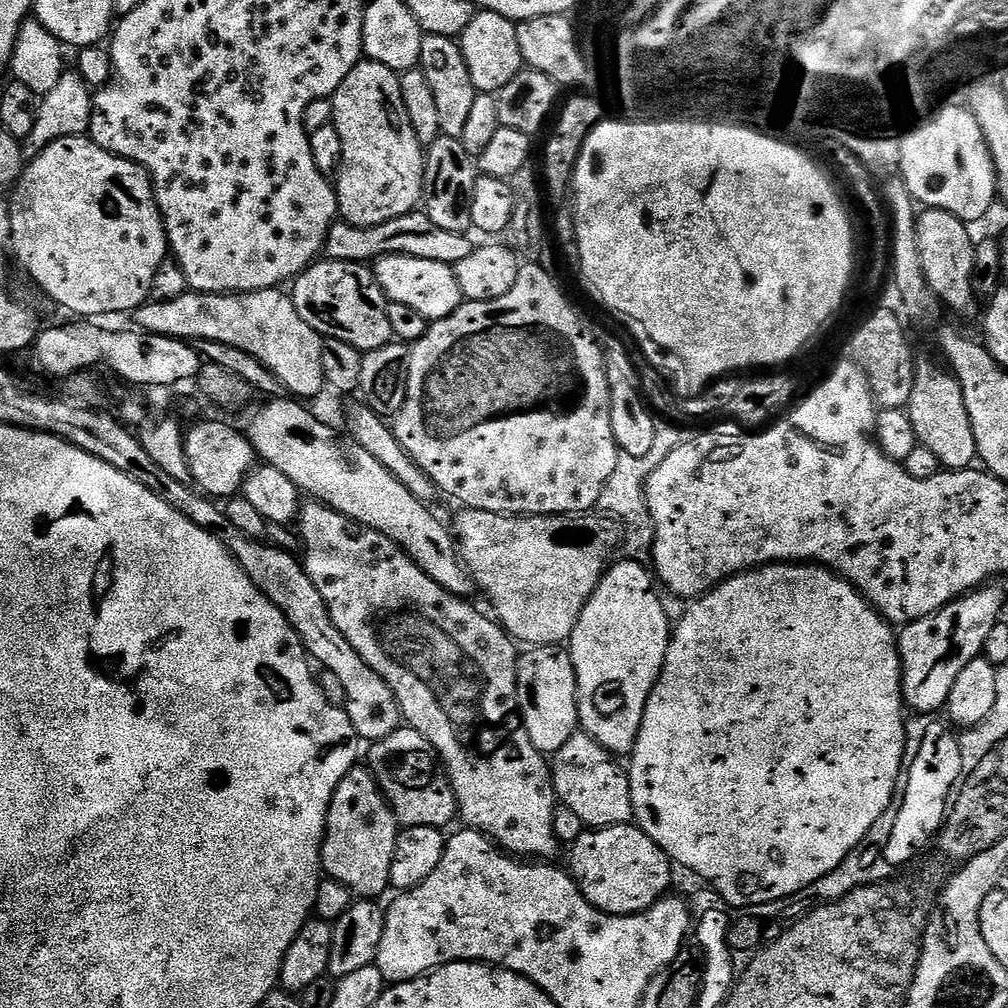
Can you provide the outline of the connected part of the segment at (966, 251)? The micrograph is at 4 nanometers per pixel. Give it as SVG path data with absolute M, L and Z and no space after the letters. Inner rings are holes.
M930 208L921 211L916 218L918 254L922 258L922 270L933 297L938 298L952 312L968 312L978 303L974 291L974 236L968 233L969 225L946 210Z

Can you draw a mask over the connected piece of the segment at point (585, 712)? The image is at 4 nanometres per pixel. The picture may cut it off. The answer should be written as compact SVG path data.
M617 559L605 571L594 594L590 594L578 618L578 626L574 626L570 641L572 665L576 671L576 701L580 728L616 758L627 757L638 738L642 714L646 710L646 702L654 686L660 681L660 671L664 669L670 639L668 612L656 593L657 585L654 583L653 573L636 559L623 559Z

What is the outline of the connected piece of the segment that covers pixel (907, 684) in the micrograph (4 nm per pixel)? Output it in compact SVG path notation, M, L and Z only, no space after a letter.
M981 586L976 589L975 592L968 592L965 596L959 596L957 600L951 600L944 608L939 608L937 612L932 612L926 618L921 620L915 620L909 624L903 625L898 632L898 647L900 649L900 673L902 674L902 694L904 695L904 703L909 709L912 708L916 712L936 712L947 705L950 698L950 690L954 688L954 678L958 678L958 674L970 666L970 662L977 659L984 651L984 643L986 642L987 635L990 634L990 630L994 630L994 626L1001 619L1000 611L1004 608L1004 592L1000 588L988 588L992 586Z

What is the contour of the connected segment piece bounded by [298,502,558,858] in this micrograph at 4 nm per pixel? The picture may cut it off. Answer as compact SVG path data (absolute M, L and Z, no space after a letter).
M308 502L301 507L298 517L299 543L304 550L302 563L308 572L308 577L318 586L318 594L326 602L330 610L330 618L334 626L350 642L354 650L387 684L390 690L394 690L396 701L400 704L401 717L406 721L407 727L413 728L418 734L422 734L432 743L432 750L436 753L439 763L448 773L448 780L452 783L452 789L456 795L456 807L459 819L465 820L469 829L484 833L489 840L495 842L503 851L516 858L552 858L558 849L558 841L554 834L554 814L558 807L556 788L552 784L552 770L545 753L539 752L530 742L530 738L524 729L524 721L518 711L518 697L516 694L516 661L518 659L517 645L511 636L500 627L499 623L491 615L483 616L476 608L468 605L467 599L452 596L445 588L438 586L438 582L430 579L426 573L409 558L405 552L390 538L386 538L381 532L372 528L366 528L355 520L347 520L341 512L335 512L319 502Z

